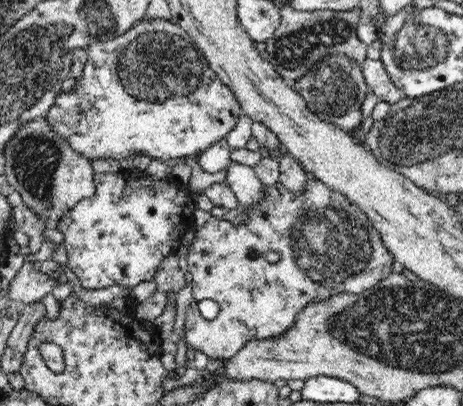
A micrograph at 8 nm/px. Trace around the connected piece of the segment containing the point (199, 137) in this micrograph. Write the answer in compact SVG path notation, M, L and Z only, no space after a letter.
M147 18L137 21L125 34L112 38L108 42L97 42L89 45L87 48L88 58L84 63L82 75L76 78L76 84L69 92L61 90L49 108L45 116L51 130L59 134L66 140L71 149L77 152L81 157L87 158L89 161L113 159L121 161L124 158L134 155L151 157L153 160L161 162L170 161L175 158L197 157L201 153L208 150L215 142L220 142L230 134L230 130L237 124L237 118L241 116L242 108L239 106L238 100L235 98L231 89L211 70L205 55L196 48L193 38L181 28L179 24L170 19Z

